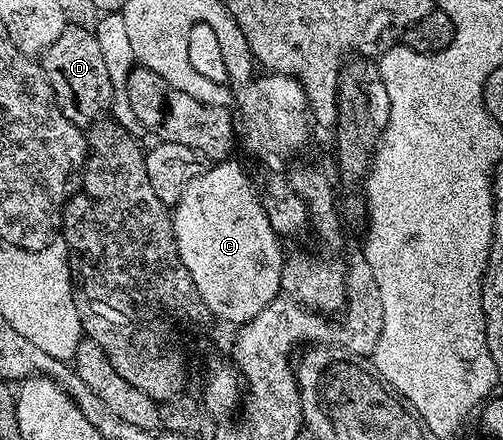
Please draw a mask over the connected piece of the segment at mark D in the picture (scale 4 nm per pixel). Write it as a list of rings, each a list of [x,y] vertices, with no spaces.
[[[68,24],[67,29],[61,31],[61,35],[57,35],[57,39],[53,39],[53,43],[43,50],[41,64],[45,79],[49,79],[49,87],[53,87],[57,107],[65,119],[80,127],[90,127],[106,114],[103,112],[111,105],[113,90],[101,46],[90,28]]]

